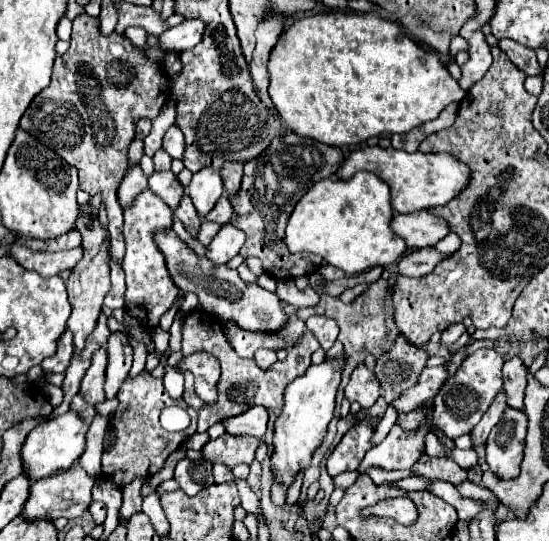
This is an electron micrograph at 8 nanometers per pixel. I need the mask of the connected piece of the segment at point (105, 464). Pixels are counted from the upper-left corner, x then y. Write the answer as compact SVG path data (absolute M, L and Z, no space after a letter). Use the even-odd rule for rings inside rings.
M142 370L136 378L126 378L124 384L120 386L118 394L118 408L110 420L110 430L114 432L114 444L102 454L102 476L106 480L110 480L114 486L118 486L120 490L124 490L134 478L142 476L142 478L150 478L154 474L158 474L166 462L166 458L188 438L196 432L196 418L198 414L180 398L174 400L168 396L168 392L164 390L162 380L156 380L150 376L150 372ZM172 404L180 404L184 410L190 412L190 428L182 430L182 432L166 432L160 422L160 410Z

